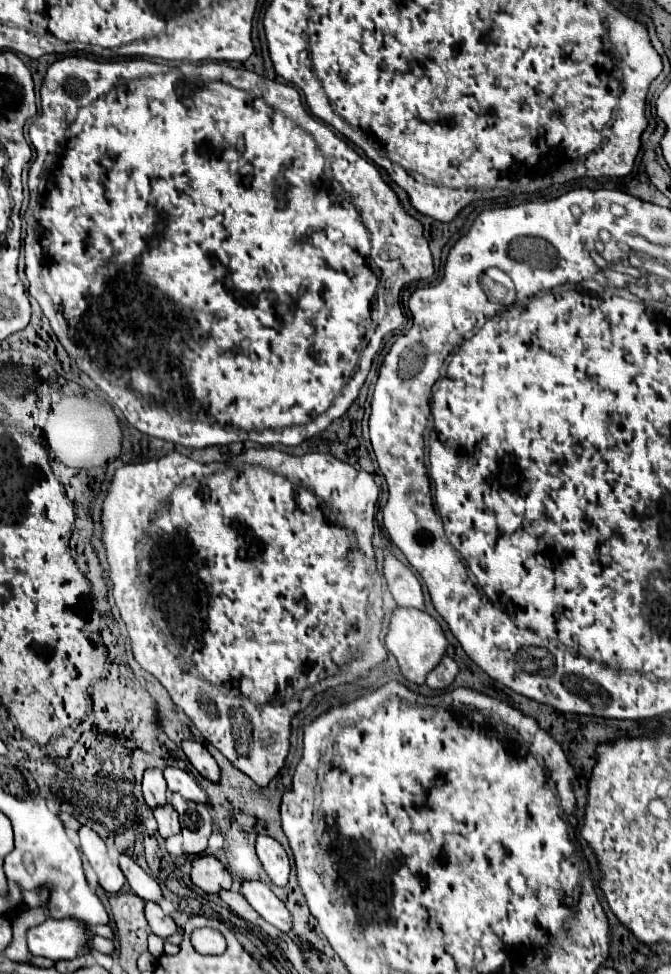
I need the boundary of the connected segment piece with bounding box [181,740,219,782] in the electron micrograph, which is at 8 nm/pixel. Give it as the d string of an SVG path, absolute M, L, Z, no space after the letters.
M183 740L181 748L185 752L185 756L189 758L189 762L195 766L195 770L205 776L211 782L219 780L219 766L215 762L215 758L207 752L207 748L195 740Z

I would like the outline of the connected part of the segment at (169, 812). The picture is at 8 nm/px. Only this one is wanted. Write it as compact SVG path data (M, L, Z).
M167 802L165 806L159 806L155 812L155 820L159 824L159 834L163 838L179 832L179 818L177 818L177 812L171 808L171 802Z

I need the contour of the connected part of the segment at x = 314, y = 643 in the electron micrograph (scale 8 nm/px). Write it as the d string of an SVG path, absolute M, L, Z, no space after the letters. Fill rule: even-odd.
M267 448L267 450L249 450L249 452L245 452L245 454L241 454L241 462L249 462L249 464L257 464L257 466L245 466L245 464L239 464L239 460L237 460L239 456L235 456L231 462L227 462L225 464L225 468L221 470L221 472L213 472L213 474L209 474L209 470L205 470L205 464L199 464L199 462L195 462L195 460L191 460L191 458L187 458L187 456L183 456L183 454L179 454L179 452L169 452L167 456L161 456L161 458L155 458L155 460L147 460L147 462L141 462L141 464L125 464L125 466L121 466L117 472L115 472L115 478L113 478L113 482L111 482L111 486L109 486L109 492L107 492L107 498L105 498L105 502L103 502L103 526L105 526L105 534L103 534L103 542L105 542L105 550L107 550L107 560L109 560L109 580L113 582L113 598L115 598L115 606L119 608L119 614L121 614L121 618L123 618L123 622L127 624L127 630L129 630L129 636L131 636L131 648L133 648L133 654L135 654L135 660L139 662L139 666L141 668L145 668L147 672L151 672L165 688L167 688L167 692L171 694L171 698L173 698L173 702L179 706L179 708L183 708L183 712L195 722L195 726L201 730L201 734L209 740L209 742L213 742L213 746L217 748L217 750L221 750L241 772L245 772L247 776L251 776L259 786L267 786L269 784L269 780L271 778L275 778L277 776L277 772L283 768L283 764L285 764L285 758L287 758L287 752L289 752L289 734L291 734L291 728L289 728L289 724L291 724L291 716L297 712L297 710L303 710L307 704L309 704L309 700L317 694L317 692L323 692L325 688L329 688L329 686L337 686L337 684L343 684L343 682L353 682L353 680L357 680L359 676L367 676L367 672L369 672L369 668L371 666L375 666L375 664L379 664L379 662L383 662L385 660L385 656L387 656L387 650L385 650L385 646L381 644L381 640L377 638L377 622L383 618L381 616L381 576L377 574L377 570L375 570L375 560L373 560L373 548L371 548L371 534L373 534L373 516L375 516L375 504L377 504L377 496L379 496L379 488L377 488L377 484L375 484L375 480L373 480L373 476L371 474L367 474L365 470L355 470L351 464L345 464L345 462L341 462L341 460L337 460L335 456L331 456L331 454L303 454L303 456L291 456L291 454L285 454L285 452L279 452L279 450L273 450L273 448ZM233 462L237 462L239 464L239 468L241 468L241 472L233 466ZM193 474L209 474L207 478L203 478L203 480L199 480L199 478L193 478ZM161 496L169 496L169 498L165 498L165 510L163 510L163 514L157 518L157 510L161 508ZM181 510L189 510L189 512L185 512L187 514L187 518L185 518L185 530L183 530L183 518L181 518ZM229 520L239 520L239 522L235 522L233 524L233 528L229 530ZM181 646L185 648L185 650L189 650L191 652L191 658L193 658L193 662L195 662L195 666L197 666L197 670L199 670L199 674L205 678L205 680L209 680L209 682L201 682L201 678L197 678L197 674L189 674L189 670L181 670ZM361 646L365 646L365 650L361 650L361 658L353 658L353 662L349 662L349 658L353 656L353 652L359 652L357 648L361 648Z

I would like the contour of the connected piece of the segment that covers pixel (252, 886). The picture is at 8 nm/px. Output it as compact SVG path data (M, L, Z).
M243 880L239 886L239 892L245 896L245 900L251 904L251 908L261 914L267 922L277 926L281 932L291 930L291 916L285 908L285 904L269 890L267 884L259 880Z

